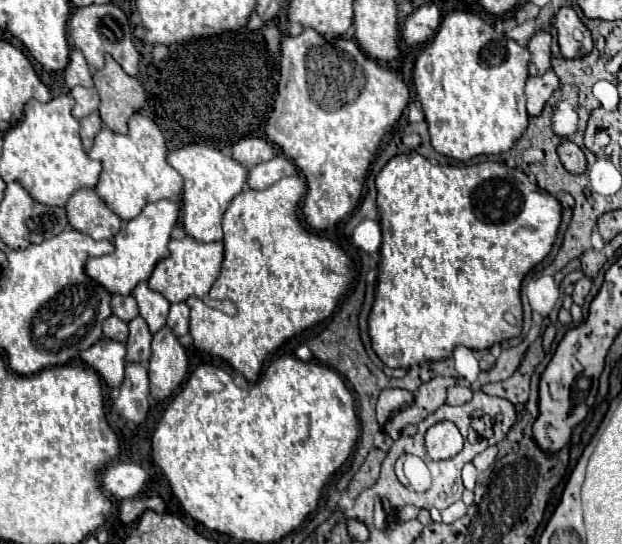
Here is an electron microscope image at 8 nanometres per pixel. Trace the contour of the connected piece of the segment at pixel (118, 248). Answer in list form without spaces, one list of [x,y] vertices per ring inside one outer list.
[[[163,199],[163,201],[147,203],[143,207],[143,211],[135,219],[123,223],[119,233],[113,237],[115,251],[109,255],[87,259],[85,273],[111,295],[113,293],[131,295],[133,287],[139,281],[147,281],[151,277],[155,263],[169,255],[167,243],[171,239],[171,229],[175,227],[177,217],[179,217],[179,203],[175,203],[175,201]]]

